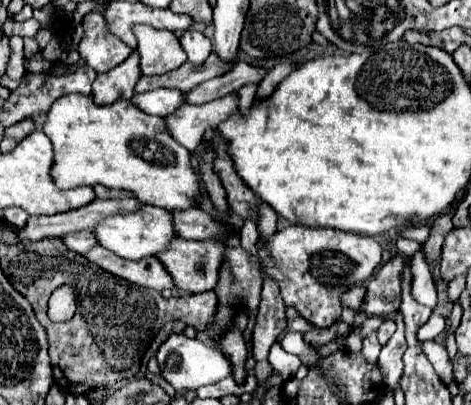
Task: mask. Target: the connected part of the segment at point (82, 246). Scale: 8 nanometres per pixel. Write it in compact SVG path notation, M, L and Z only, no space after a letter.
M89 230L69 232L69 234L65 234L61 240L63 240L63 244L67 244L67 248L71 248L71 250L75 250L75 252L79 252L79 254L85 254L87 250L91 250L91 248L97 244L93 232L89 232Z

